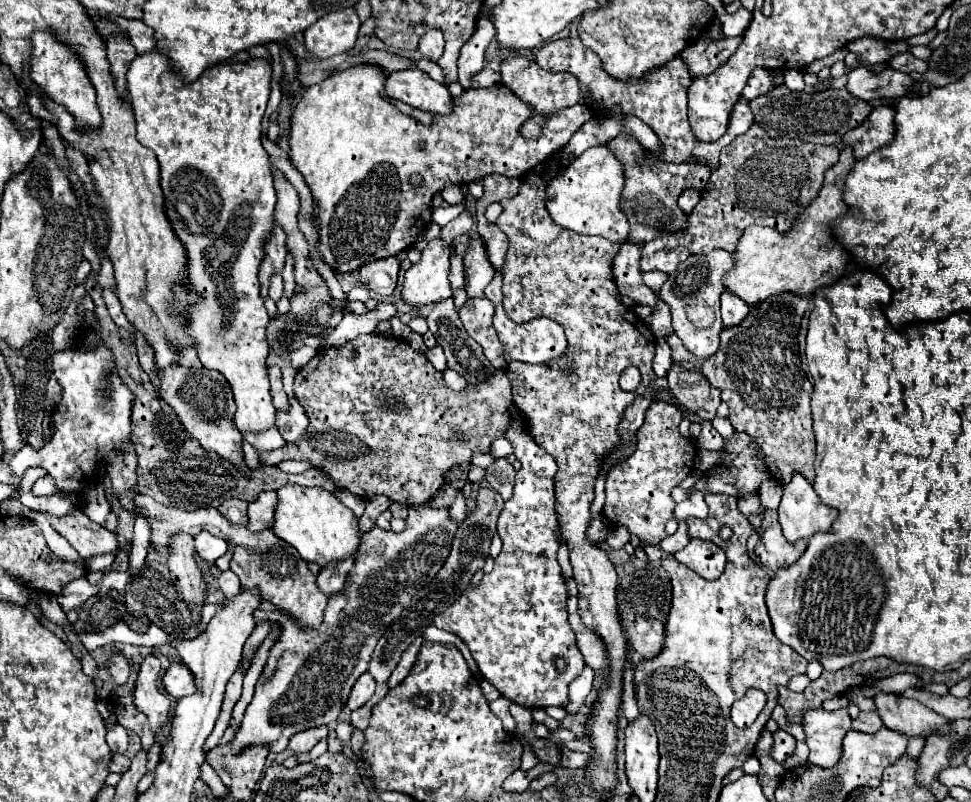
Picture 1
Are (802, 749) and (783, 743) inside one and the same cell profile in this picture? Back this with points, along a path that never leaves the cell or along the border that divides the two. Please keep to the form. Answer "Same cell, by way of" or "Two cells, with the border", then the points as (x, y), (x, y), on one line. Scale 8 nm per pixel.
Two cells, with the border (783, 763), (794, 753), (797, 741)

